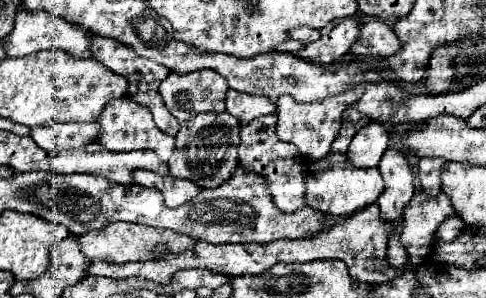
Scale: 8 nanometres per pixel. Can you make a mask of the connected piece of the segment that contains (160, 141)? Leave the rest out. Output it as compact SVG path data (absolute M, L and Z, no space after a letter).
M113 100L111 104L107 104L107 108L103 110L103 116L99 116L97 120L101 124L101 132L99 132L99 142L113 152L129 152L129 150L153 150L157 152L159 160L167 162L167 158L171 156L173 148L175 148L175 138L167 136L165 132L159 132L159 128L155 128L153 116L151 112L147 112L147 108L143 108L141 104L133 104L133 100Z

